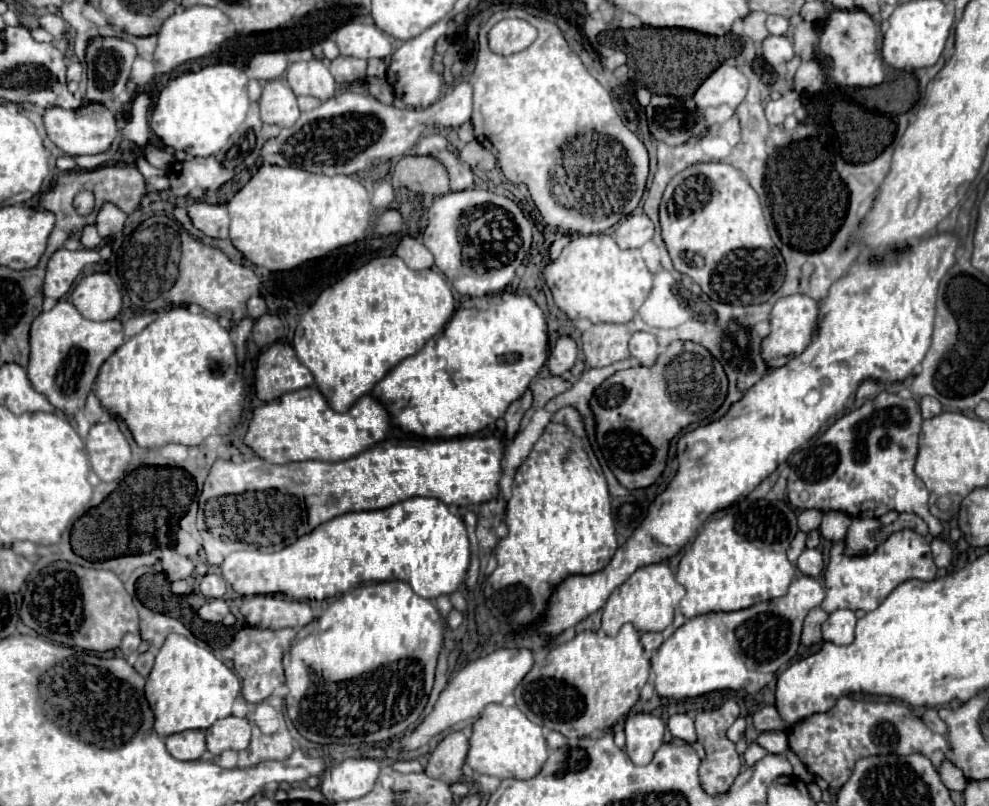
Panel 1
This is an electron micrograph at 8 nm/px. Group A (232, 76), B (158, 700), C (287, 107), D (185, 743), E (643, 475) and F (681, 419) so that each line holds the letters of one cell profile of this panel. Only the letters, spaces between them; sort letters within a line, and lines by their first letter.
A
B
C
D
E F

